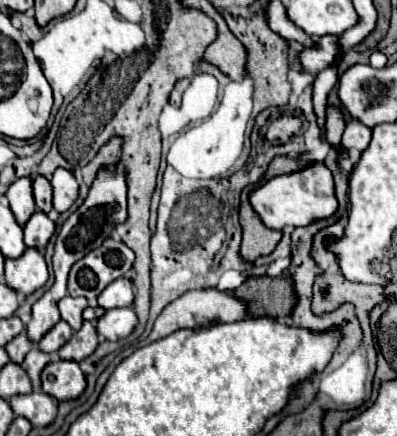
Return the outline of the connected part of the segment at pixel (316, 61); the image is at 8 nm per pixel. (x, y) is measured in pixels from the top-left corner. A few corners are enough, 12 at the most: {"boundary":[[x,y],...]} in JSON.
{"boundary":[[319,37],[317,47],[305,47],[305,71],[319,73],[335,61],[335,37]]}

